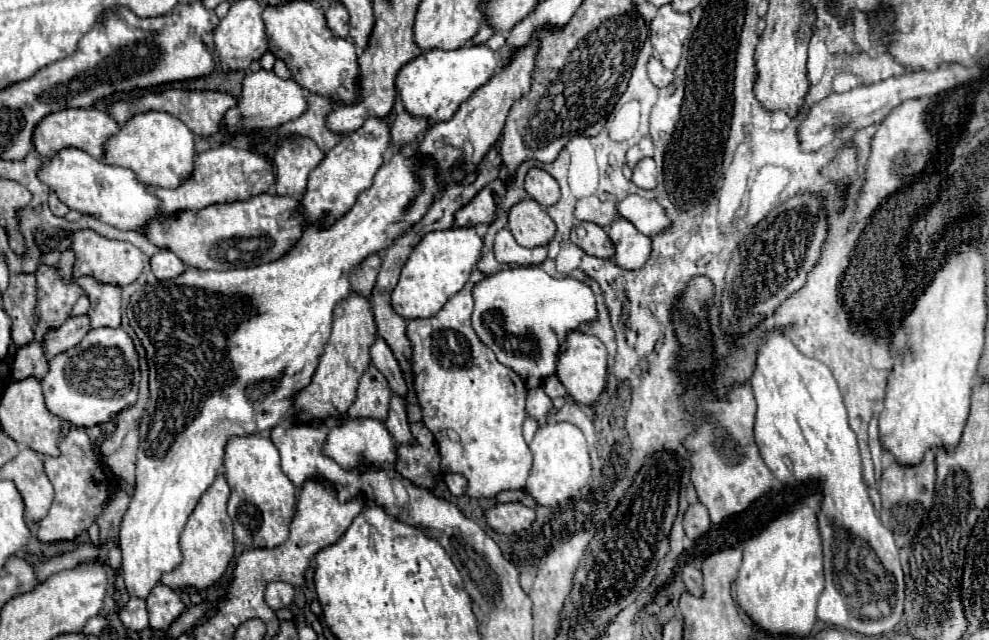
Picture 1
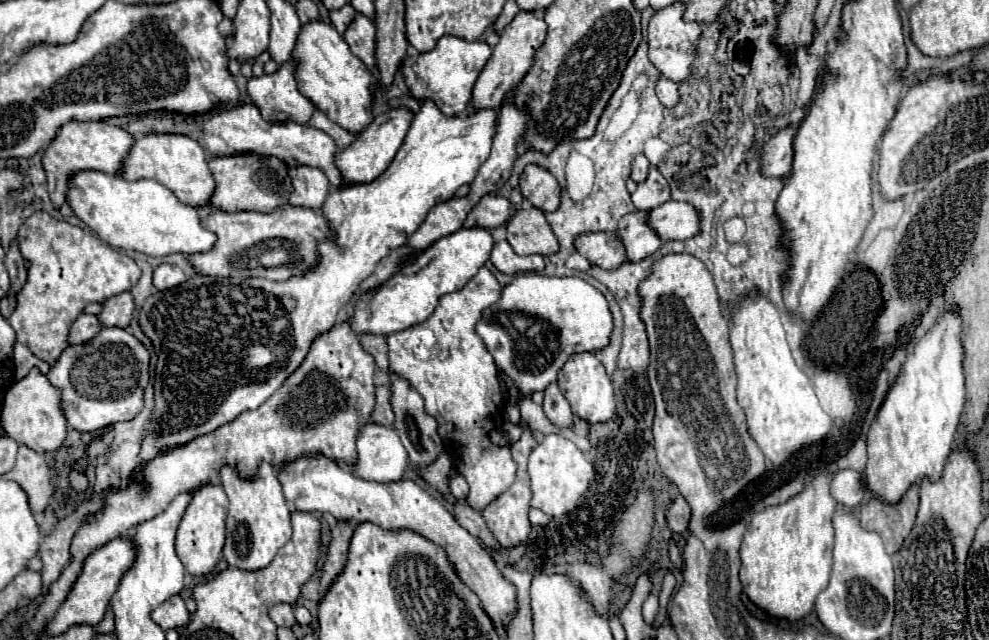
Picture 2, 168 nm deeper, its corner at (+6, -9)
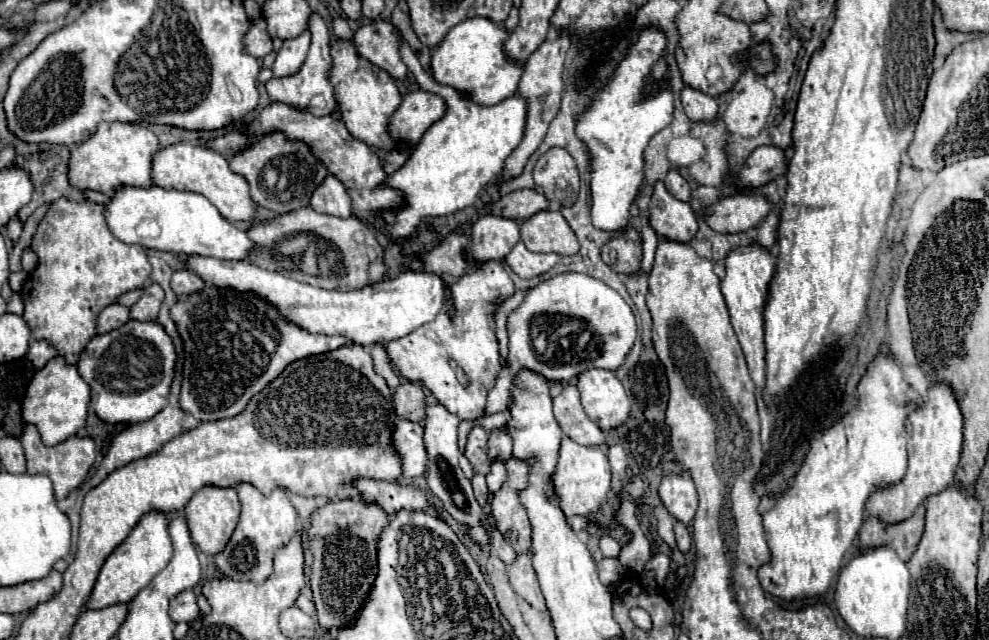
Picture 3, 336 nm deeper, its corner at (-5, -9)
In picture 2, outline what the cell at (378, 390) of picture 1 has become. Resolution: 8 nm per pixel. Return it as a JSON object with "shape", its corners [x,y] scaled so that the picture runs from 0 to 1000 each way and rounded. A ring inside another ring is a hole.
{"shape":[[[381,603],[379,606],[379,641],[375,647],[375,656],[379,663],[387,663],[387,666],[395,666],[397,663],[397,641],[393,631],[393,606],[391,603]]]}

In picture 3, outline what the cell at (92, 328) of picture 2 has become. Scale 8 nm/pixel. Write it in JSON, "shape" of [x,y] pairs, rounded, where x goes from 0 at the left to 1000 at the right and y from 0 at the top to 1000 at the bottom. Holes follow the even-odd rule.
{"shape":[[[111,475],[99,494],[99,522],[111,519],[115,513],[121,513],[129,500],[131,500],[131,484],[127,478],[123,478],[123,475]]]}

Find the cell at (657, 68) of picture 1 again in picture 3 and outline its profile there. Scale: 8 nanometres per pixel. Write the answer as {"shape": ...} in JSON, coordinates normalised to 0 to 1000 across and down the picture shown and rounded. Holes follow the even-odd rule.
{"shape":[[[702,138],[690,141],[690,166],[700,191],[722,191],[726,184],[726,159]]]}

